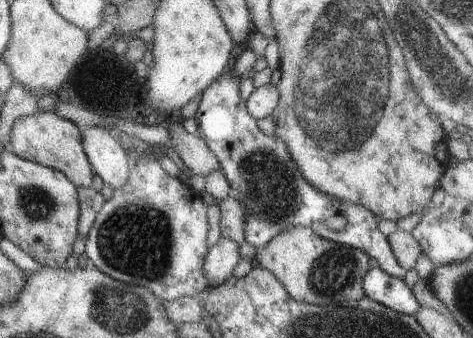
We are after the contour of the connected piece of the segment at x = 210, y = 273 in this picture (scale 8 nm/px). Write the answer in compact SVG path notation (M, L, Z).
M223 235L218 244L207 250L202 264L208 285L218 282L220 285L232 277L232 272L240 262L239 245L232 236Z

